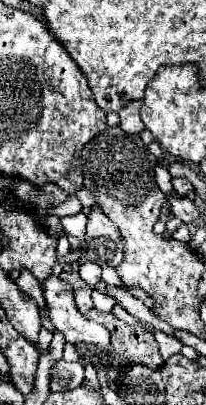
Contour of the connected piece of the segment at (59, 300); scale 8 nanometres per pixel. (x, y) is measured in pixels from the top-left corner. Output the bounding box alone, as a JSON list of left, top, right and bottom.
[44,275,110,359]

